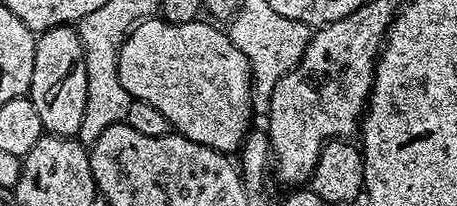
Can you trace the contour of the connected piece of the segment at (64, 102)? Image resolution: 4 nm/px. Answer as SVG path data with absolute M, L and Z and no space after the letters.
M57 25L45 30L35 40L28 96L47 134L74 137L80 131L80 123L84 120L84 103L88 103L88 75L80 35L74 25Z

